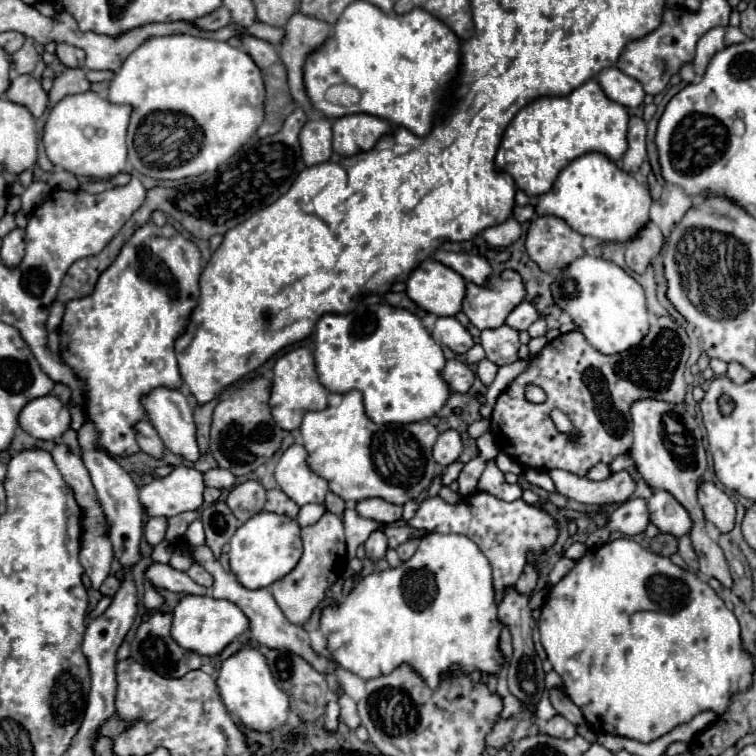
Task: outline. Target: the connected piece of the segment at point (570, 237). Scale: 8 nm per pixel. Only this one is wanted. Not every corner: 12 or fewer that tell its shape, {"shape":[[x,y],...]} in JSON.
{"shape":[[557,216],[533,218],[525,246],[543,272],[585,254]]}

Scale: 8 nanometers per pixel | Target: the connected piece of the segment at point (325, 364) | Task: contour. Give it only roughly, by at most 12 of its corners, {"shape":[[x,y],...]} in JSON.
{"shape":[[385,302],[325,314],[319,382],[375,424],[449,400],[441,346]]}

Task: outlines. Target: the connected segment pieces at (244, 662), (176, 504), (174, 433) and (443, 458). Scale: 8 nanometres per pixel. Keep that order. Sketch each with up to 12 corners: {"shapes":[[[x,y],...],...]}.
{"shapes":[[[253,646],[221,662],[217,688],[247,728],[287,722],[289,696]],[[179,466],[141,486],[147,516],[171,518],[203,504],[203,474]],[[157,388],[143,398],[165,446],[197,462],[193,410],[179,390]],[[445,430],[433,446],[437,464],[449,466],[461,456],[461,436]]]}

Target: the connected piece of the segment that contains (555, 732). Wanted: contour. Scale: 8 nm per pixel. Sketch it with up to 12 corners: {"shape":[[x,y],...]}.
{"shape":[[555,716],[545,724],[545,734],[573,738],[575,726],[565,716]]}

